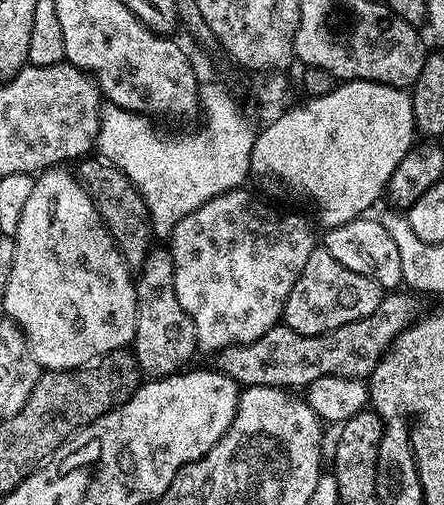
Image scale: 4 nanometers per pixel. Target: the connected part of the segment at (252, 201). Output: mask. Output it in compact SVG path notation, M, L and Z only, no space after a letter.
M244 191L224 192L198 206L198 210L186 214L186 218L178 222L170 237L174 290L178 290L178 302L182 302L182 310L186 310L186 314L190 314L194 322L196 347L201 353L219 354L226 348L250 344L279 325L286 298L294 282L302 274L306 258L310 258L310 254L318 246L318 236L312 233L307 215L296 210L279 212L268 205L271 203L267 199L259 195L251 196Z

